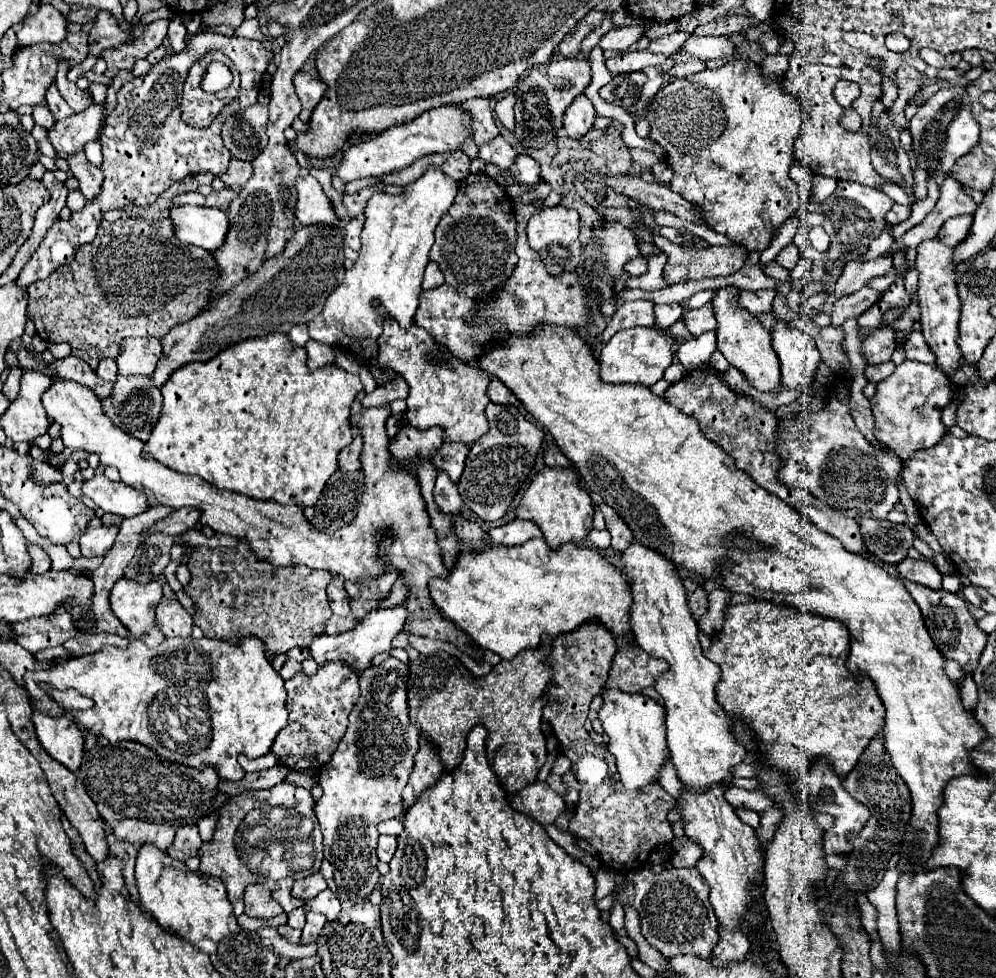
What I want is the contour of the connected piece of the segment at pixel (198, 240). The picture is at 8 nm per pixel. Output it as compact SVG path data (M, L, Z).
M172 206L170 220L176 240L180 240L182 244L206 248L208 252L216 250L224 242L224 236L228 232L226 212L216 208Z

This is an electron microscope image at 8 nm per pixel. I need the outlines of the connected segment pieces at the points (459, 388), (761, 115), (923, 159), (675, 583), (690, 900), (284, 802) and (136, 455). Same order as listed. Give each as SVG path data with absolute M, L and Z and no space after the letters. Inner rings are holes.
M384 318L384 332L378 342L378 362L400 372L410 386L410 396L406 398L406 422L420 430L442 426L446 430L446 442L472 444L488 432L484 408L490 404L486 388L492 378L480 368L452 360L448 350L440 350L440 354L436 354L436 364L430 362L426 354L434 348L436 342L432 342L432 336L424 328L412 324L410 330L404 330L404 326L392 322L392 318Z
M736 56L720 68L706 68L698 76L676 78L664 84L646 110L650 138L668 152L668 166L674 176L670 188L686 200L700 204L702 218L732 242L762 252L770 244L770 234L800 208L798 184L790 176L794 164L794 144L802 132L806 110L782 86L784 78L766 78L762 66L748 56Z
M954 84L938 90L912 118L908 126L912 134L912 152L916 164L920 164L930 176L948 174L958 158L968 154L980 140L980 124L972 118L968 102L968 86Z
M632 542L622 552L622 568L624 576L630 582L632 592L632 606L630 606L630 628L636 636L636 642L642 650L646 650L650 656L662 658L670 664L670 670L662 674L656 680L656 690L664 698L666 706L666 734L668 734L668 748L672 754L672 762L678 770L678 778L694 792L704 792L714 782L730 782L732 774L730 768L746 758L744 748L736 742L728 728L726 712L716 702L714 686L720 680L720 668L718 664L710 662L700 648L698 642L698 624L692 620L688 604L686 604L686 590L678 576L676 564L664 554L656 554L656 550L648 550L648 546L640 546L640 542Z
M644 866L626 874L626 886L620 892L620 902L630 902L638 910L642 936L666 958L674 958L676 954L710 958L718 942L718 918L710 906L708 894L708 884L694 868L664 868L660 874L654 874Z
M280 782L270 790L250 790L240 796L232 796L228 804L220 808L220 820L216 822L216 830L210 842L204 842L200 846L200 872L208 876L218 876L228 890L228 898L234 906L234 916L240 916L244 910L242 902L242 892L248 884L254 882L268 882L274 880L276 886L276 902L284 908L284 912L290 912L298 906L304 906L300 898L292 896L292 884L298 878L306 878L314 872L318 872L320 862L324 856L322 848L322 834L320 834L320 824L316 822L314 816L314 800L310 796L310 790Z
M54 378L52 386L42 394L42 404L48 416L52 416L60 424L60 436L66 448L98 454L100 464L104 468L116 466L116 470L120 472L120 480L124 484L144 486L156 496L160 504L172 508L192 506L202 510L202 524L212 526L216 532L246 538L256 550L258 558L268 560L276 566L306 564L316 570L336 572L346 580L362 582L366 578L380 574L380 570L384 568L380 566L382 562L378 538L386 528L392 528L394 544L386 552L386 562L406 576L406 582L410 584L410 596L404 600L404 604L414 614L414 618L410 618L410 622L404 626L404 632L424 634L428 638L440 638L452 644L466 646L466 634L460 632L452 622L444 620L434 610L428 596L428 580L434 576L444 578L448 576L448 570L442 564L440 548L436 544L436 536L432 532L424 500L420 496L418 480L410 474L390 470L388 434L384 428L386 418L390 416L388 406L364 408L360 414L350 418L350 422L360 428L360 434L364 438L364 450L360 460L366 474L366 490L362 494L358 516L352 520L352 524L336 530L334 534L322 534L306 520L300 506L282 506L278 502L264 502L236 492L216 490L216 486L208 486L208 482L204 482L202 478L168 470L168 466L156 462L154 458L148 458L148 454L144 454L144 442L124 434L118 426L114 426L102 410L102 400L78 382Z

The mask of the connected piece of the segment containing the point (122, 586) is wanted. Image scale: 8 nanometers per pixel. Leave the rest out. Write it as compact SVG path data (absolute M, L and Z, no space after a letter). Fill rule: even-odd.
M122 576L110 594L110 610L116 618L132 630L132 636L144 638L148 646L158 646L164 638L160 628L156 626L154 606L162 598L160 582L140 584Z

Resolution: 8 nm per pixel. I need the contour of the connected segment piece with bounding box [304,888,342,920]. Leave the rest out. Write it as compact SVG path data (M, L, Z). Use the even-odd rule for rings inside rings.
M322 890L318 896L310 898L304 906L306 910L312 910L312 912L320 912L324 914L328 920L334 920L338 914L340 914L340 908L342 908L342 902L336 898L336 894L332 894L332 890Z

